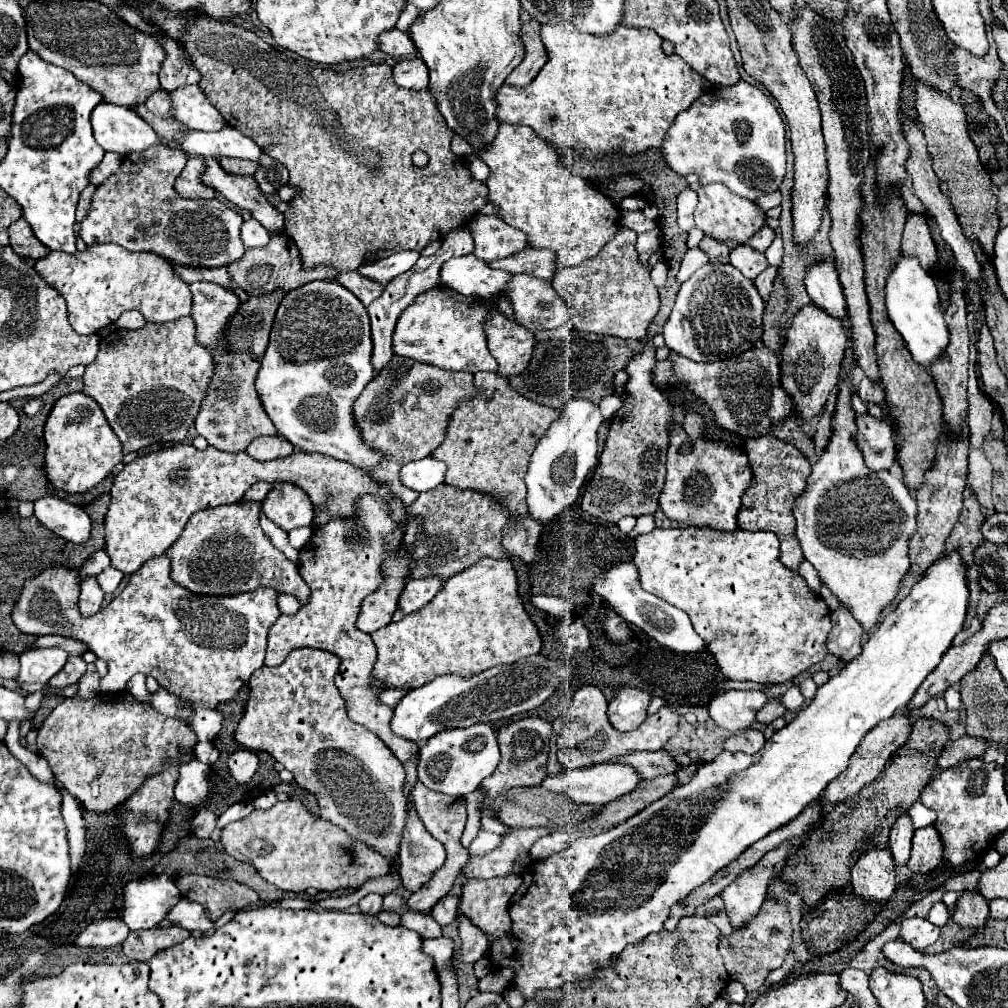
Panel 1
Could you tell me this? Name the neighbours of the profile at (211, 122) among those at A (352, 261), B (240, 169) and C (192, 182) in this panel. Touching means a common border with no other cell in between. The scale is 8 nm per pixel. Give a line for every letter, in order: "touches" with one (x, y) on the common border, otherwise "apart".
A: touches (212, 104)
B: apart
C: apart

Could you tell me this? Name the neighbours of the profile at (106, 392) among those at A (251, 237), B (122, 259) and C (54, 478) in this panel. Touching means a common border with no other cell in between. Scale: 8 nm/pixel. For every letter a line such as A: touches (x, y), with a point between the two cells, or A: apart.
A: apart
B: touches (168, 321)
C: touches (106, 419)

